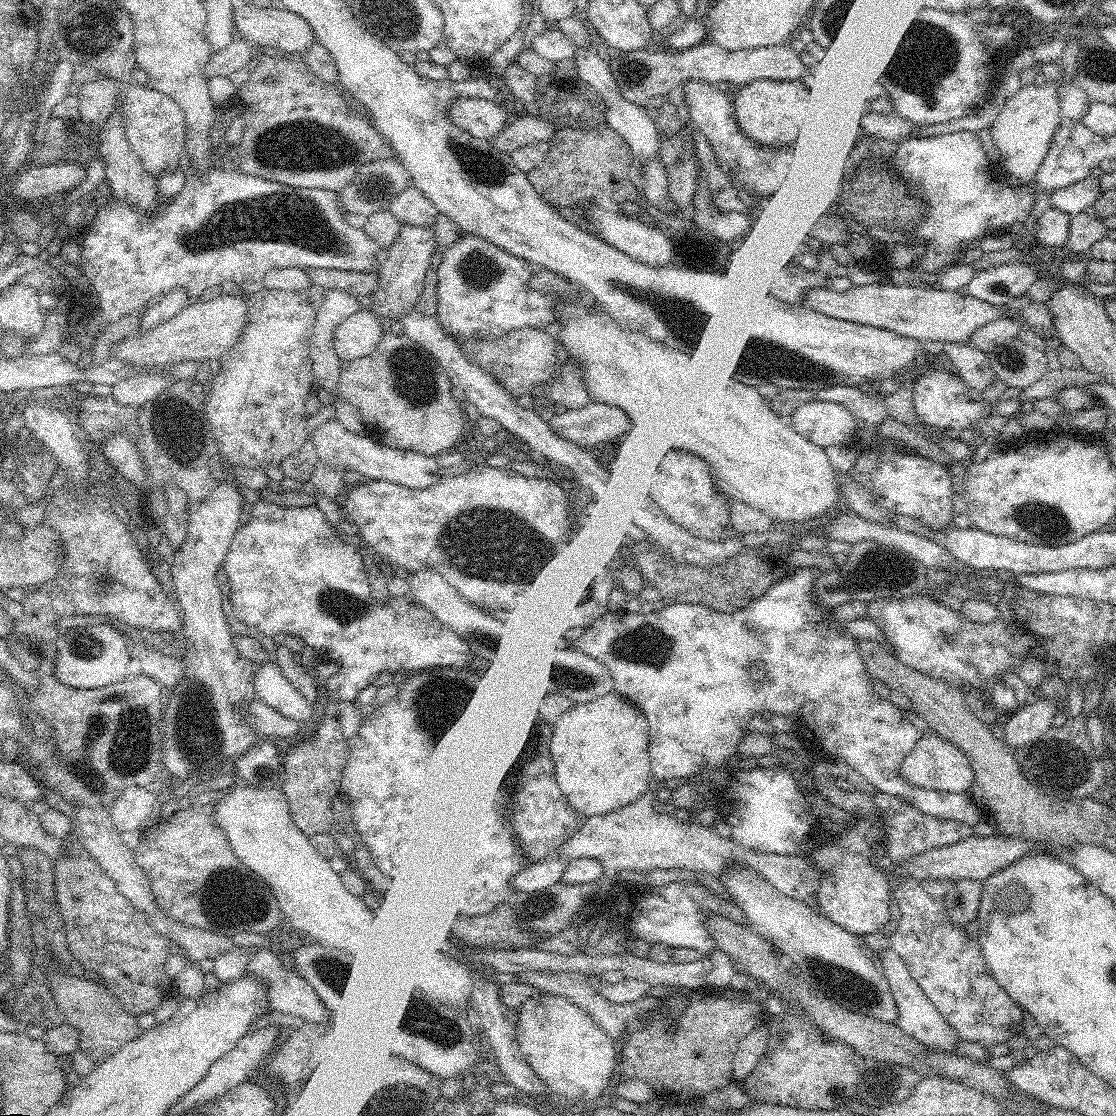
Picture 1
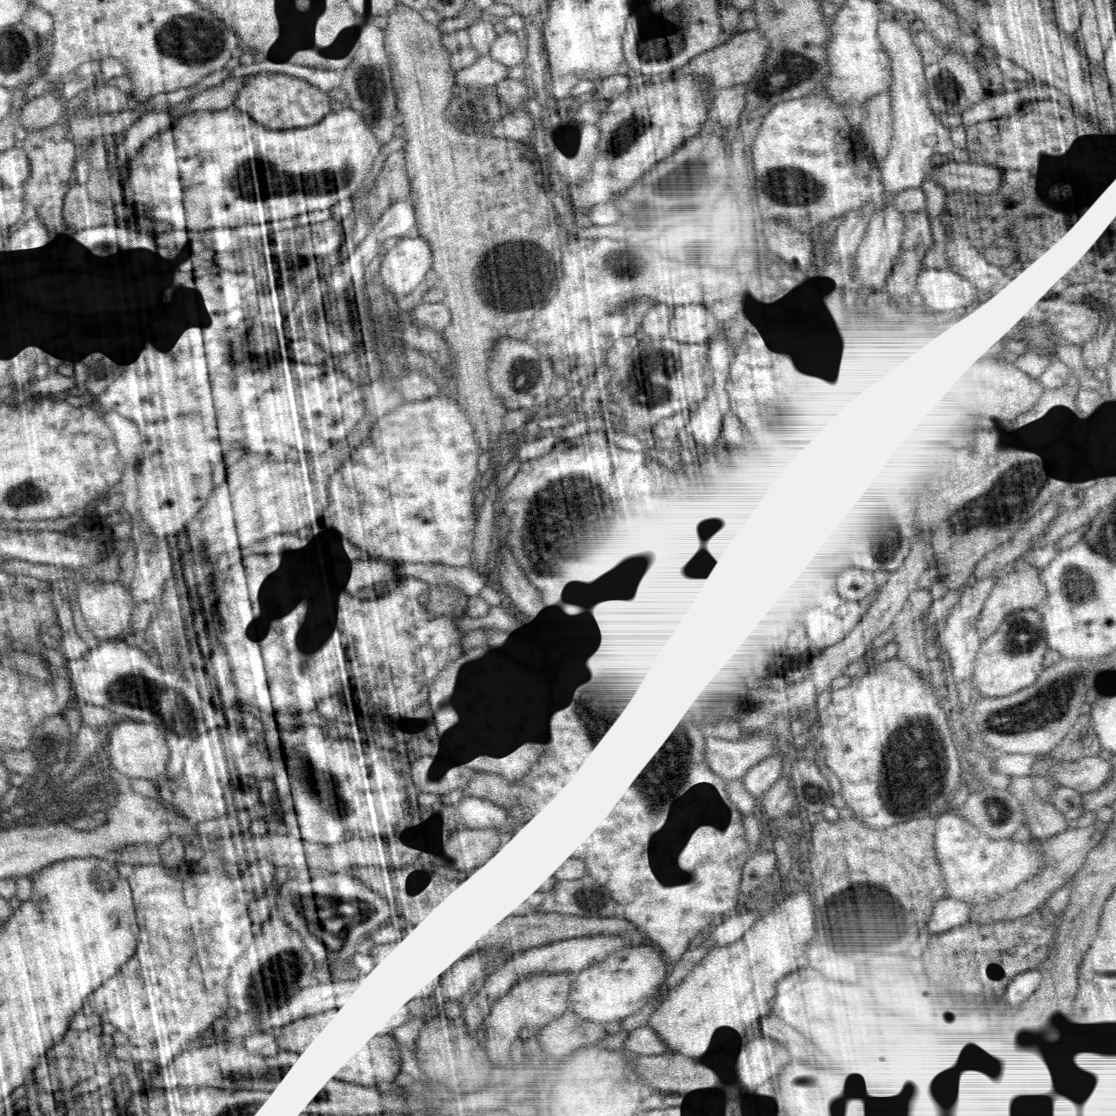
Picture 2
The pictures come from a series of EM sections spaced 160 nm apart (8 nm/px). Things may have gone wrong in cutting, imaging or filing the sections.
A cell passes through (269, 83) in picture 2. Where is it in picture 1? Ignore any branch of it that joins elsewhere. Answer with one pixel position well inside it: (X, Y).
(775, 114)

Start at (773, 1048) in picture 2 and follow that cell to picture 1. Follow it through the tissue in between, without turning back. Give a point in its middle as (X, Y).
(285, 992)

